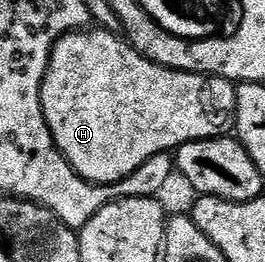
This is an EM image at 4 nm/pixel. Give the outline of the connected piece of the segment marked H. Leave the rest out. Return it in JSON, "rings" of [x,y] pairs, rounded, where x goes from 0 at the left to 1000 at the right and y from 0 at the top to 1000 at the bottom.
{"rings":[[[306,111],[238,134],[196,179],[196,214],[181,237],[181,275],[158,309],[158,416],[174,447],[174,477],[204,523],[211,561],[257,607],[257,622],[313,683],[336,698],[453,698],[491,660],[521,645],[566,599],[660,580],[668,561],[751,531],[826,531],[857,519],[891,477],[891,340],[894,321],[860,302],[804,302],[781,286],[736,286],[698,271],[626,263],[611,248],[581,248],[581,233],[551,233],[453,134],[374,111]]]}

